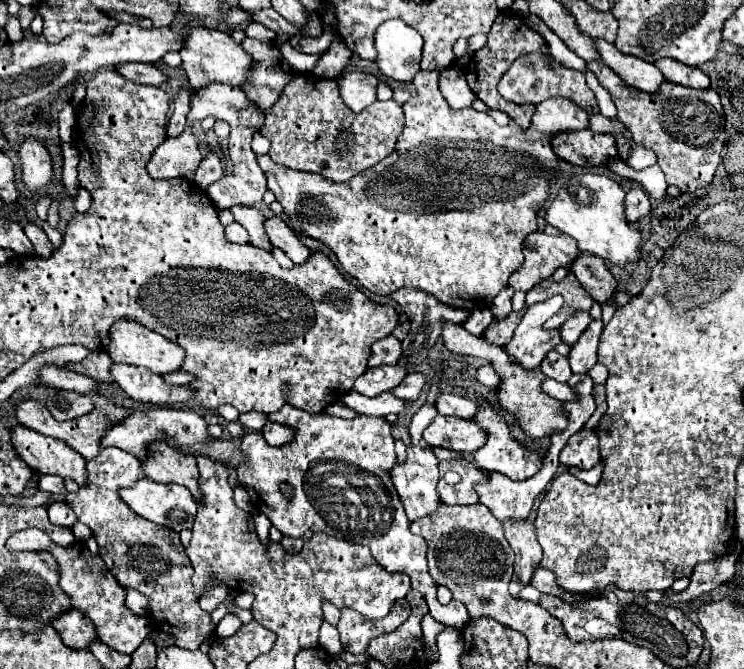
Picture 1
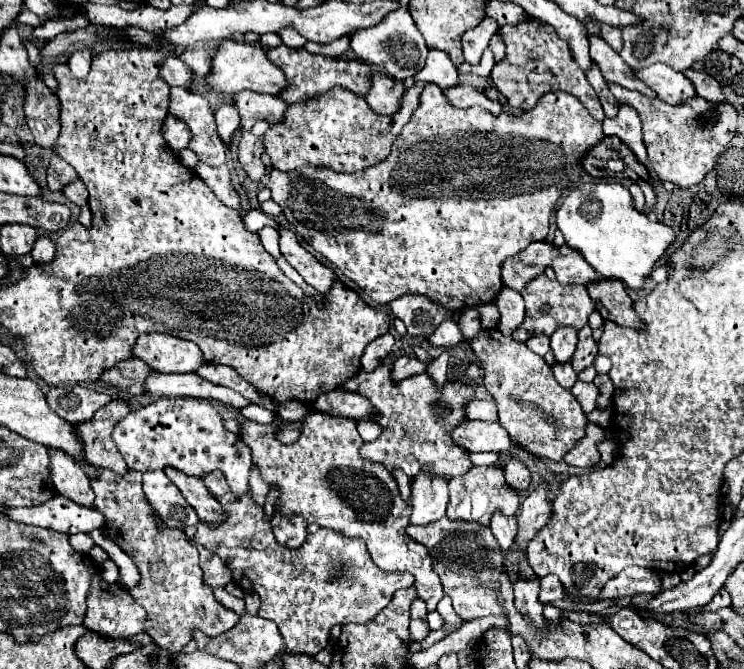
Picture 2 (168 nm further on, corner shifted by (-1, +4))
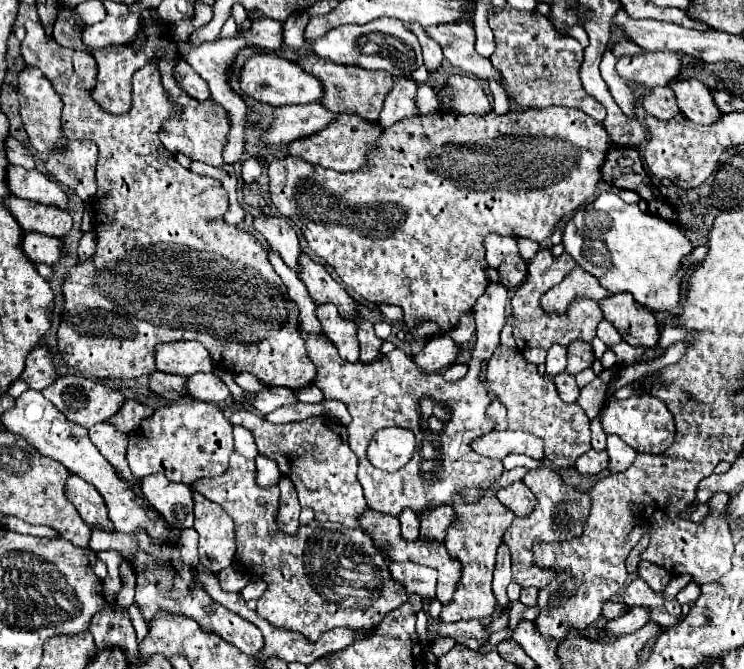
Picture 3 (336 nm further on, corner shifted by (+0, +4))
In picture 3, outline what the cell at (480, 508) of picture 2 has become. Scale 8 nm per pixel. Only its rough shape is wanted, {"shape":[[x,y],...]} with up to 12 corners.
{"shape":[[504,470],[480,498],[456,496],[446,550],[462,578],[442,622],[494,614],[496,550],[514,514],[501,488],[528,470]]}

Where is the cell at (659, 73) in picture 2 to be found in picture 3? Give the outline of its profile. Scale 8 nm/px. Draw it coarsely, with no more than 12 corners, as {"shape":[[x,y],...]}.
{"shape":[[672,80],[680,112],[714,124],[722,112],[698,80]]}

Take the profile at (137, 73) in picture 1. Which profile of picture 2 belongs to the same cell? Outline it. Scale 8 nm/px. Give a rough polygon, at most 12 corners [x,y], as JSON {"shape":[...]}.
{"shape":[[175,56],[161,64],[169,86],[191,86],[189,68]]}

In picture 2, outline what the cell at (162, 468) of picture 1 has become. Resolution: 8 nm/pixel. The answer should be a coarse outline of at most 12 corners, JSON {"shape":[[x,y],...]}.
{"shape":[[165,468],[201,520],[217,524],[223,508],[207,490],[203,478]]}

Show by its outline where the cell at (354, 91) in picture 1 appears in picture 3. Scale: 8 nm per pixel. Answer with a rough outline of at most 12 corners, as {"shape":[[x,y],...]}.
{"shape":[[408,78],[394,84],[378,118],[390,128],[420,114],[414,102],[418,84]]}

